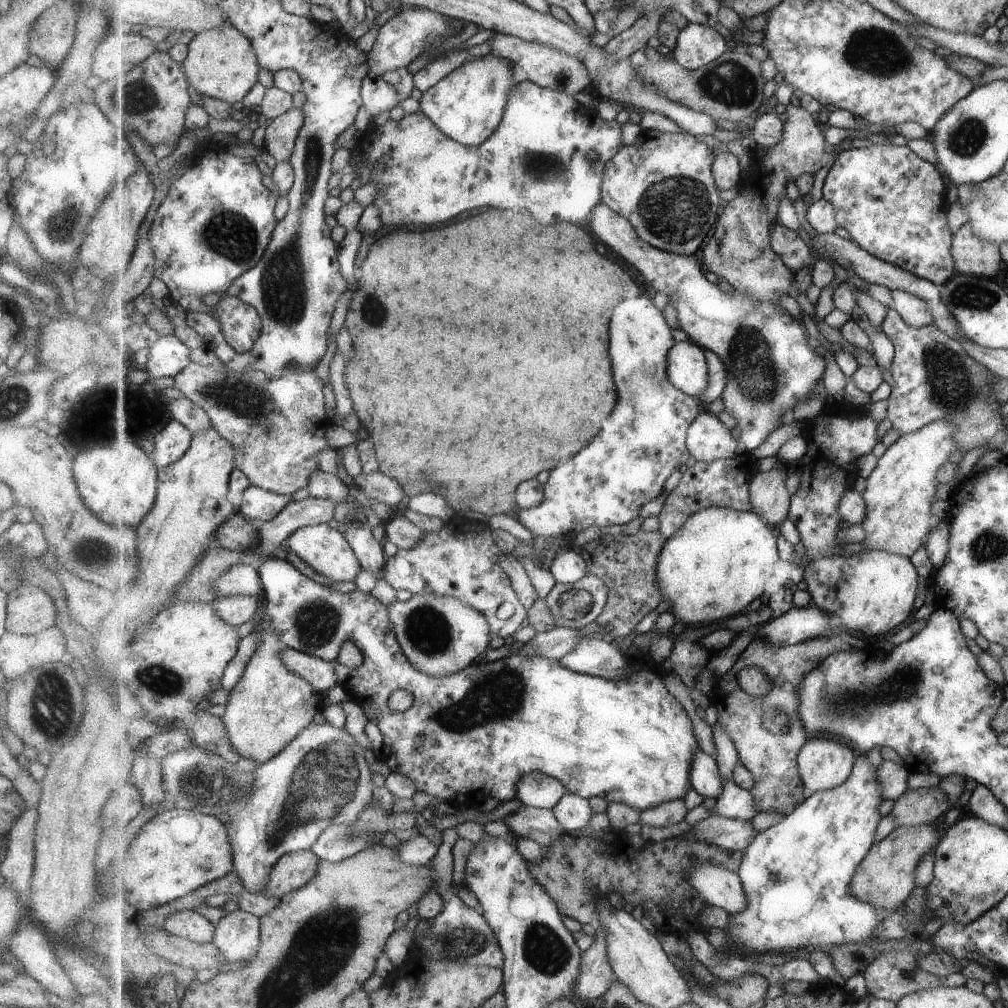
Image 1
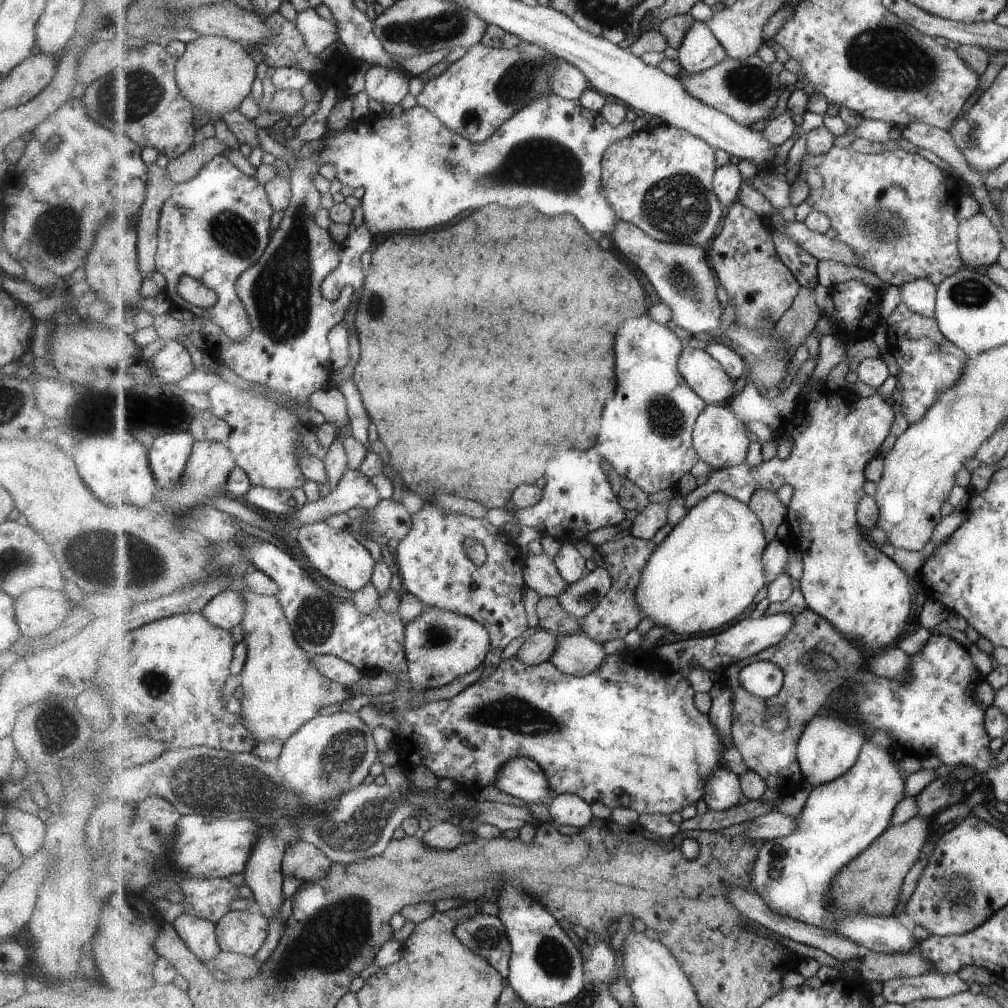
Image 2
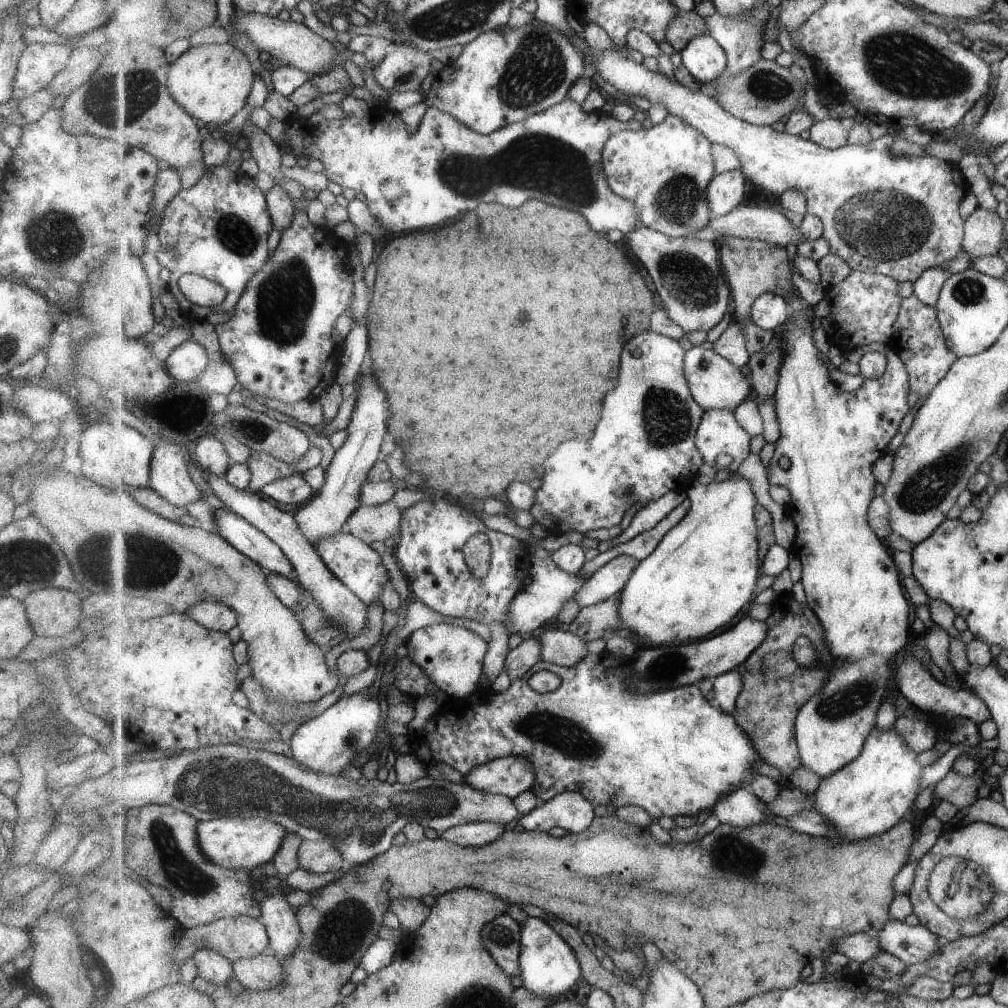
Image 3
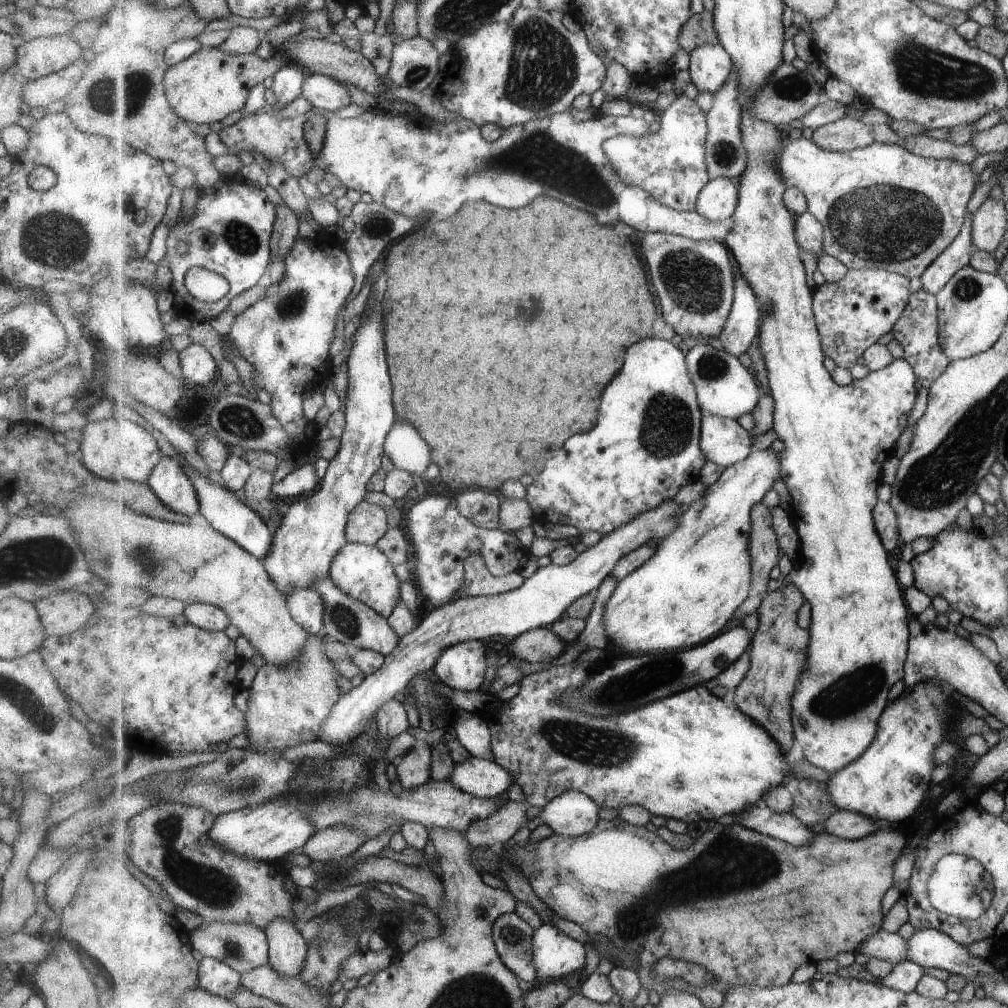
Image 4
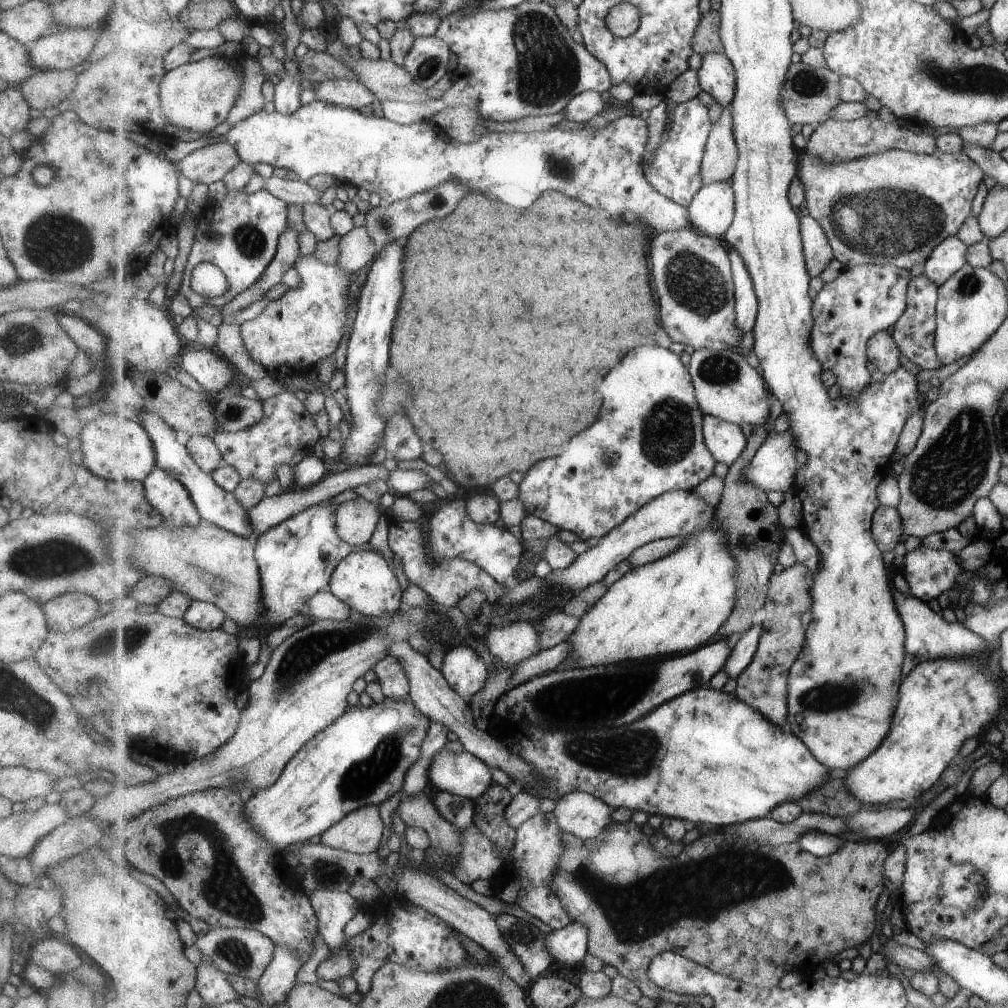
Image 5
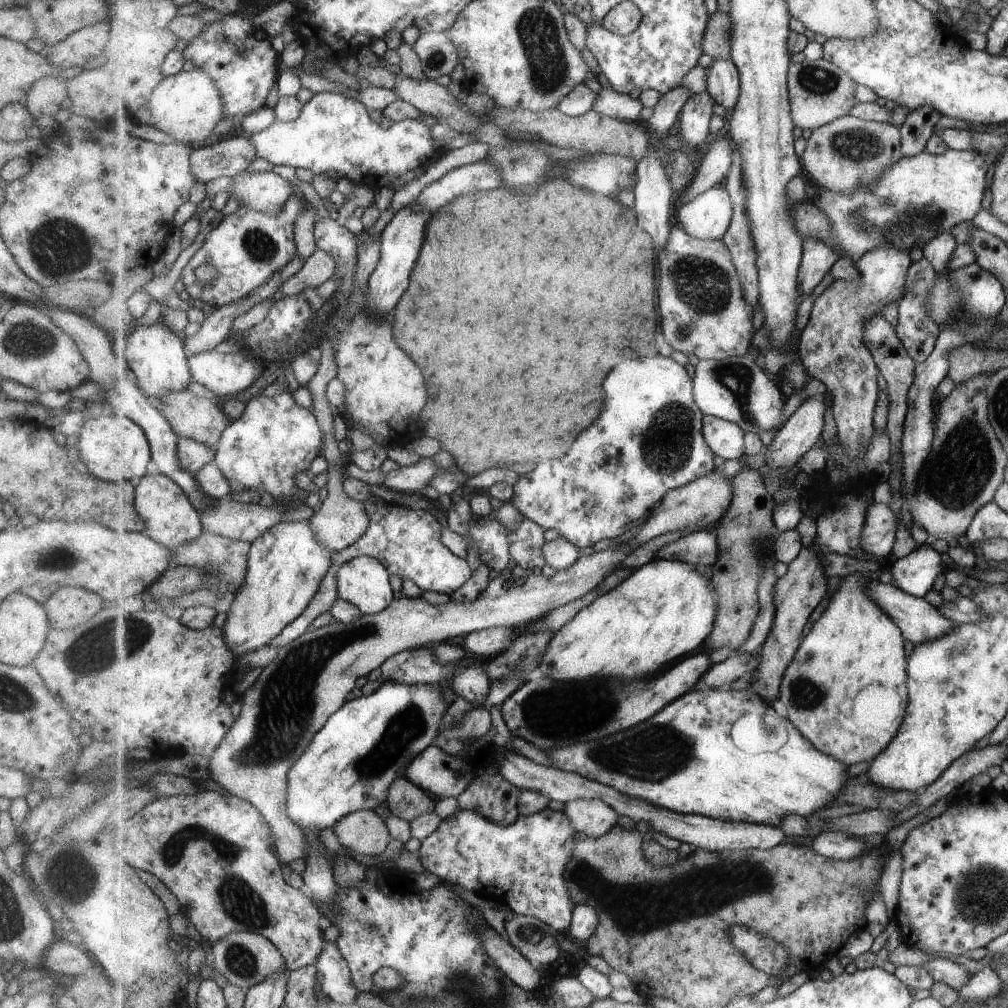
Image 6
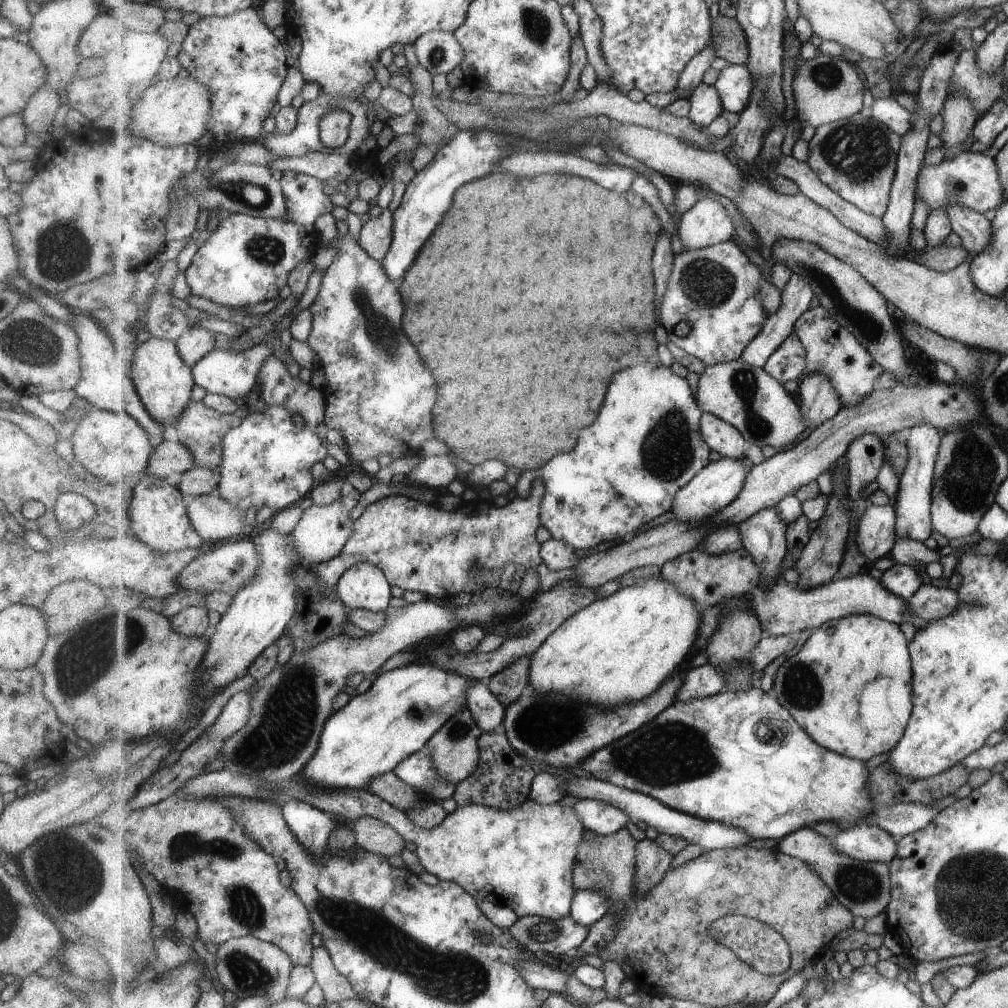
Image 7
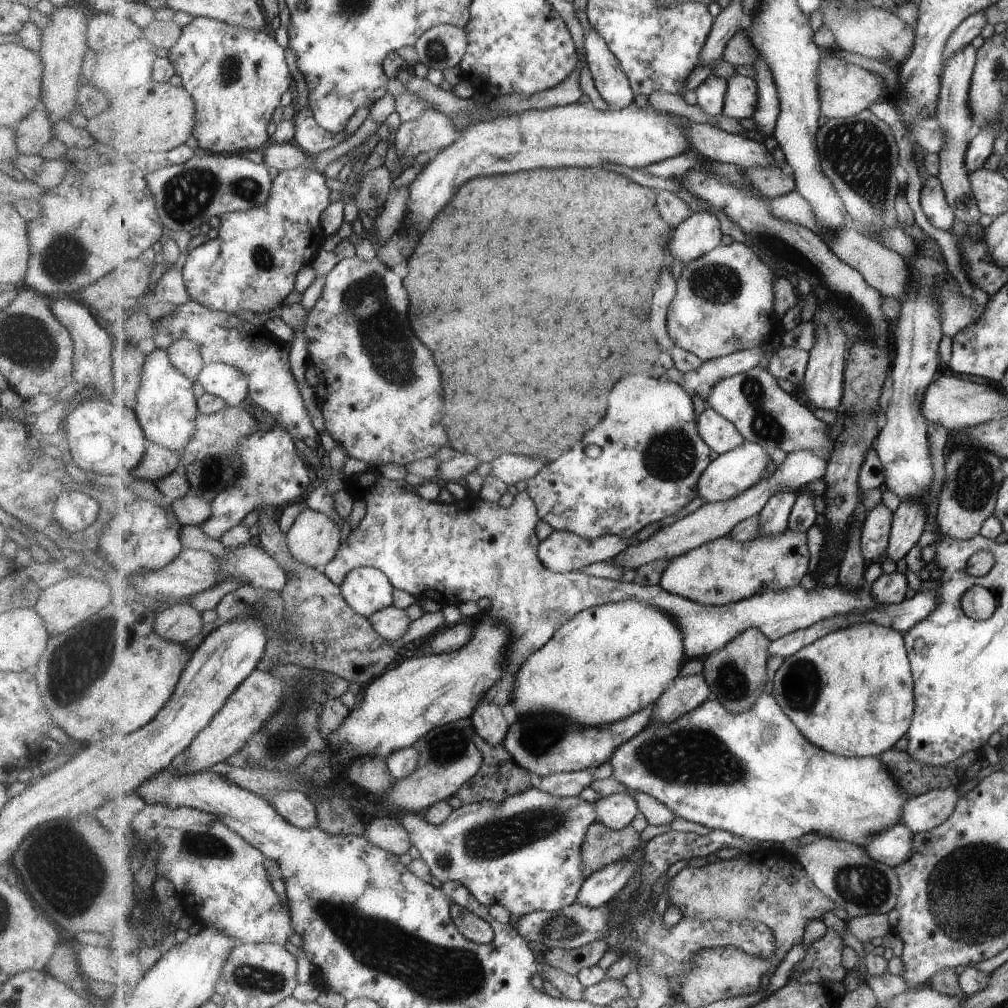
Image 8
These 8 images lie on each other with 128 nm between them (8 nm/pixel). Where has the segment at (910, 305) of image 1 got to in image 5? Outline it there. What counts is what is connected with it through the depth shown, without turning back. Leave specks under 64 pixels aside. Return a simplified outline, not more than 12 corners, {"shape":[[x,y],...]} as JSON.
{"shape":[[947,238],[925,262],[940,288],[968,265],[969,248]]}

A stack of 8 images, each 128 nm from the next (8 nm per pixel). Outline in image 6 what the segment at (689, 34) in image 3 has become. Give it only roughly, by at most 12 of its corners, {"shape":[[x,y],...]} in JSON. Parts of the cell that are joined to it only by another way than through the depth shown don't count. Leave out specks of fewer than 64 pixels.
{"shape":[[728,12],[710,16],[704,54],[732,58],[733,24]]}

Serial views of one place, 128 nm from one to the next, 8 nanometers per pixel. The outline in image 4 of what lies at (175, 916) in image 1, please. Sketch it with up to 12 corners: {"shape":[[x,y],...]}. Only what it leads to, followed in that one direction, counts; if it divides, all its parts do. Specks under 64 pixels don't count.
{"shape":[[212,957],[200,961],[200,984],[230,1000],[242,975]]}

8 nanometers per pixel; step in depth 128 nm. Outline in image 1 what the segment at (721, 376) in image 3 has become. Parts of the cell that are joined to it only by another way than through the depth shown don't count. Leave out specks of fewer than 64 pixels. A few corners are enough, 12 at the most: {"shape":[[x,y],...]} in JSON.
{"shape":[[690,340],[668,353],[668,378],[687,395],[708,388],[706,350]]}

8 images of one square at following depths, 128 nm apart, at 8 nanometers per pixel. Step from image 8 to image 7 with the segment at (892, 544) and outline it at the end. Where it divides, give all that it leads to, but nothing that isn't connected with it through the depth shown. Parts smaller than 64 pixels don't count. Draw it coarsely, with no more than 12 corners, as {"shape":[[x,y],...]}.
{"shape":[[905,430],[909,466],[895,499],[897,542],[931,538],[942,430]]}

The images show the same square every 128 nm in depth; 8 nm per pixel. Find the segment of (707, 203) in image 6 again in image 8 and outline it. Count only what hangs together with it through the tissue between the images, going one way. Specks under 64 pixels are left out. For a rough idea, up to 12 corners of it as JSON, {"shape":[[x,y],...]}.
{"shape":[[694,212],[674,230],[671,252],[683,265],[715,250],[721,220]]}

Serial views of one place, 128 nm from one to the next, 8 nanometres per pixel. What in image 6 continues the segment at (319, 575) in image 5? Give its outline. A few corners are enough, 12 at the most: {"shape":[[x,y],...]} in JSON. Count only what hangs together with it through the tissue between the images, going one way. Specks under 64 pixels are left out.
{"shape":[[309,519],[252,542],[222,627],[235,659],[307,610],[335,554]]}

